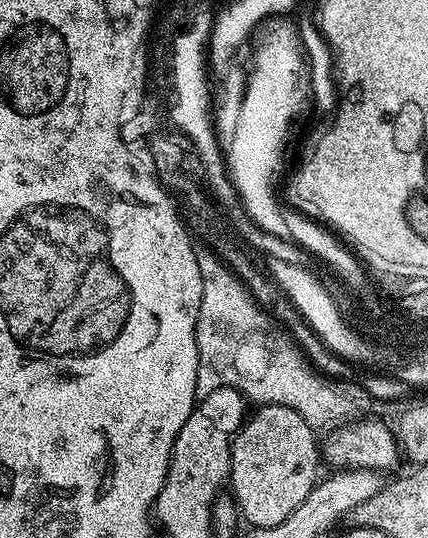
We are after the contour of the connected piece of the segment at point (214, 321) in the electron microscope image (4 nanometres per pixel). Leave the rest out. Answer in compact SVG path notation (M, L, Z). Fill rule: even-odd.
M202 246L196 251L196 262L200 270L202 297L198 307L196 322L196 346L198 347L198 369L196 370L196 390L198 396L212 394L217 388L234 388L242 393L247 401L255 405L279 404L288 406L308 422L315 430L333 430L343 423L350 412L350 404L321 375L312 371L311 365L289 335L255 300L254 295L246 288L246 283L234 273L225 262L218 258L209 247Z

